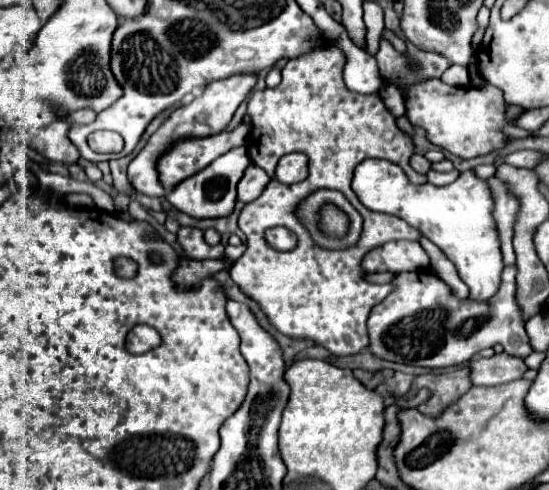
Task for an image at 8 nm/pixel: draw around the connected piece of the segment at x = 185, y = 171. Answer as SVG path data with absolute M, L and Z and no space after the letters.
M239 124L235 130L231 132L221 132L221 134L215 134L215 136L207 136L207 138L189 138L189 140L181 140L177 142L161 160L159 160L159 180L161 184L165 186L167 192L173 192L175 186L185 180L185 178L191 178L195 176L197 172L201 172L203 168L207 168L215 158L219 158L221 154L225 154L227 150L231 148L237 148L237 146L243 146L245 140L247 140L247 134L249 134L249 124Z

